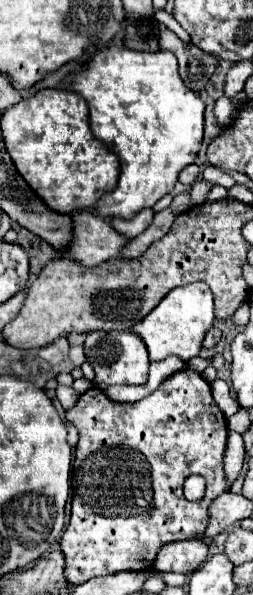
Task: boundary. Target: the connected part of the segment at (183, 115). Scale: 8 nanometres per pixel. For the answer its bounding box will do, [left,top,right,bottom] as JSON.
[62,46,204,220]

